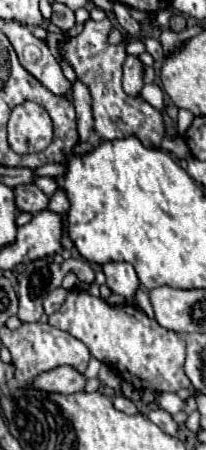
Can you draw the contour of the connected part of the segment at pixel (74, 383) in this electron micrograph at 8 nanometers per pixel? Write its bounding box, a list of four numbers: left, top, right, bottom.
[33,367,85,393]

